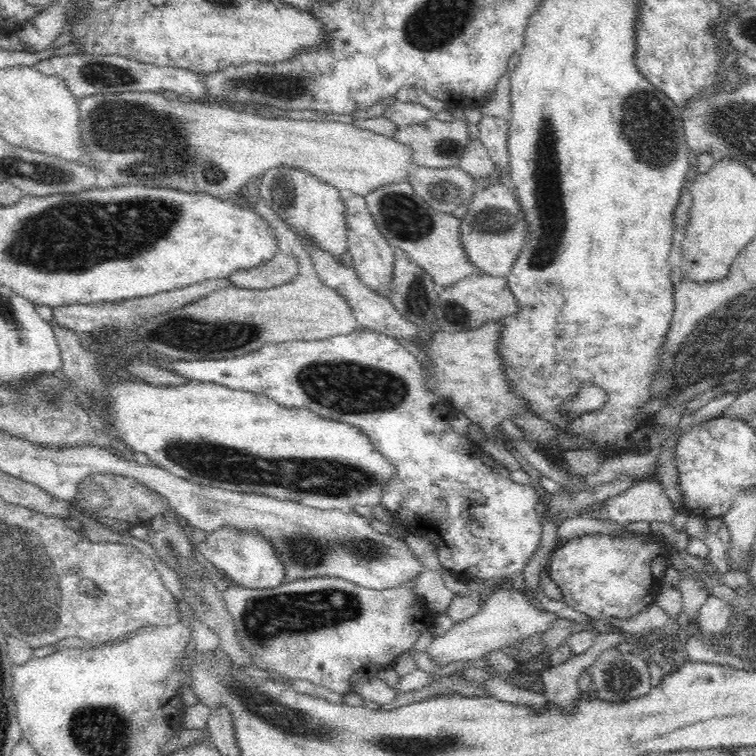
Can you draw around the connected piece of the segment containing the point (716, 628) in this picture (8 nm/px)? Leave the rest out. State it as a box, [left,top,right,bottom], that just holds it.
[694,594,733,636]

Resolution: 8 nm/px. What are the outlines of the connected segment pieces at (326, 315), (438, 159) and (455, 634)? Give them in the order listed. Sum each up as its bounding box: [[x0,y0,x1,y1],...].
[[136,198,359,361],[393,116,471,169],[426,588,560,666]]

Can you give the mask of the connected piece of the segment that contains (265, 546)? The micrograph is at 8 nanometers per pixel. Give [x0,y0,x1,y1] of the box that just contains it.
[196,527,286,589]

